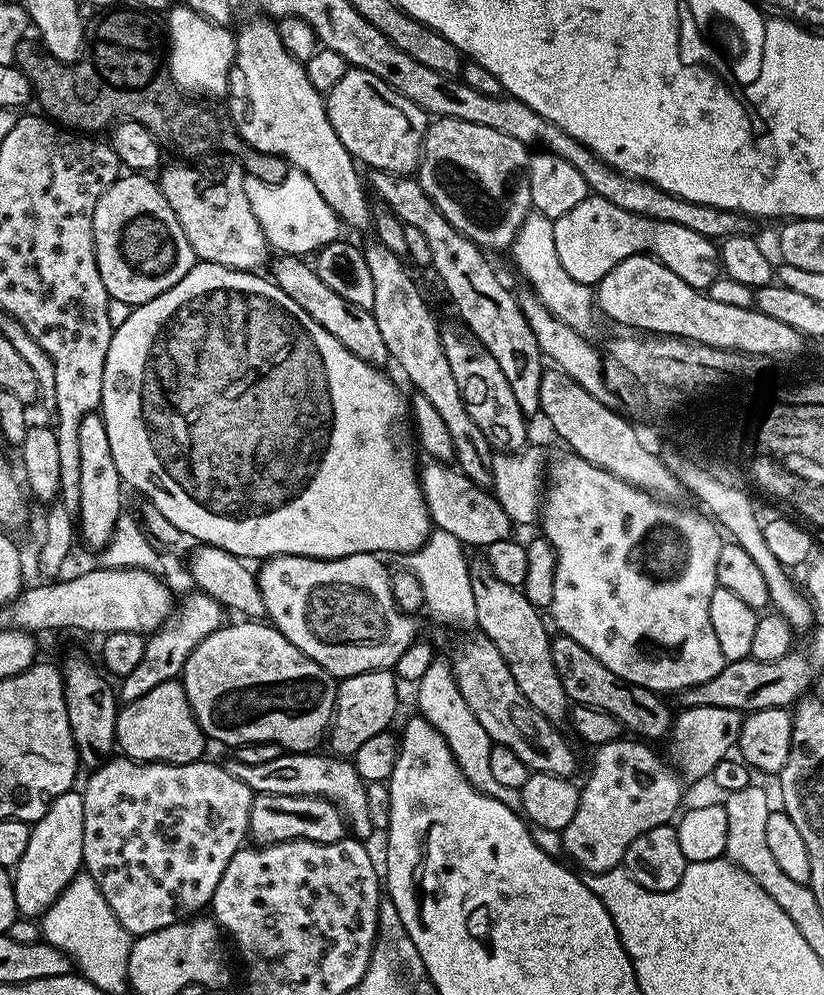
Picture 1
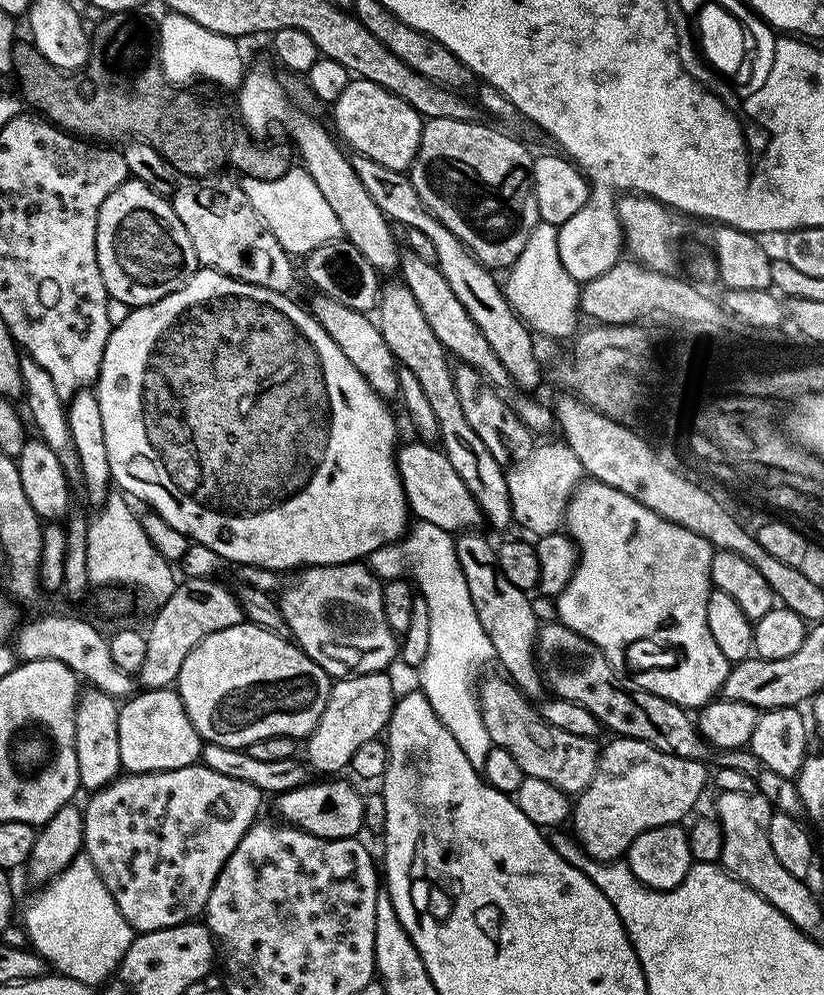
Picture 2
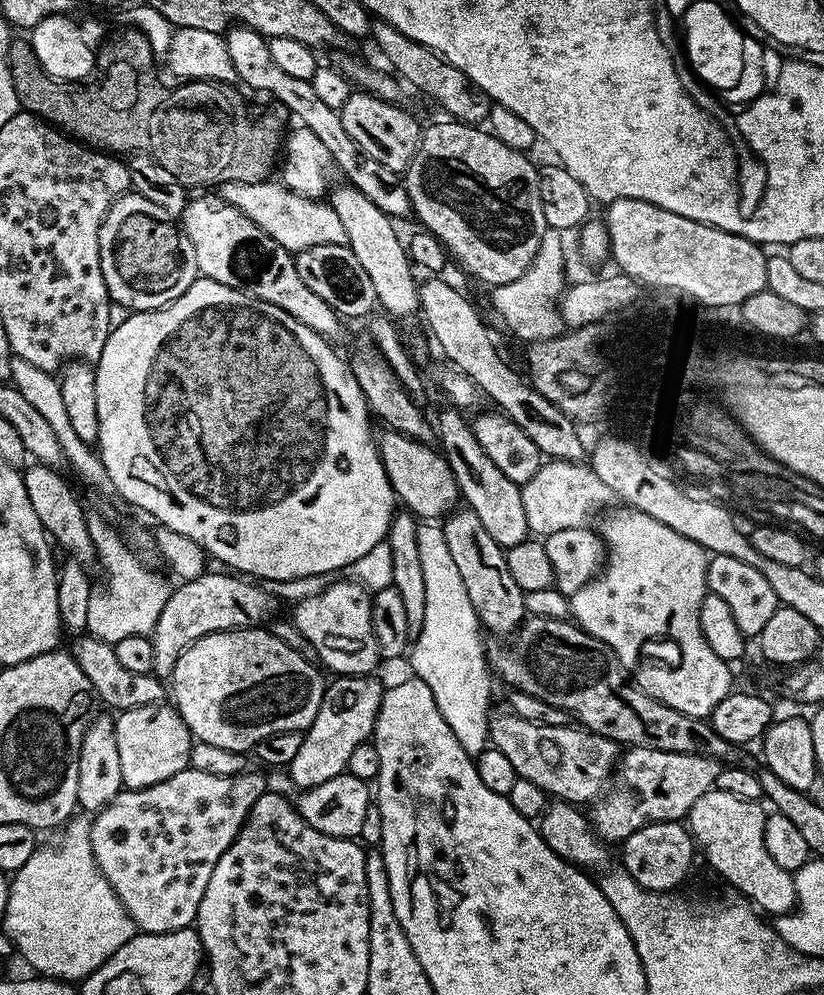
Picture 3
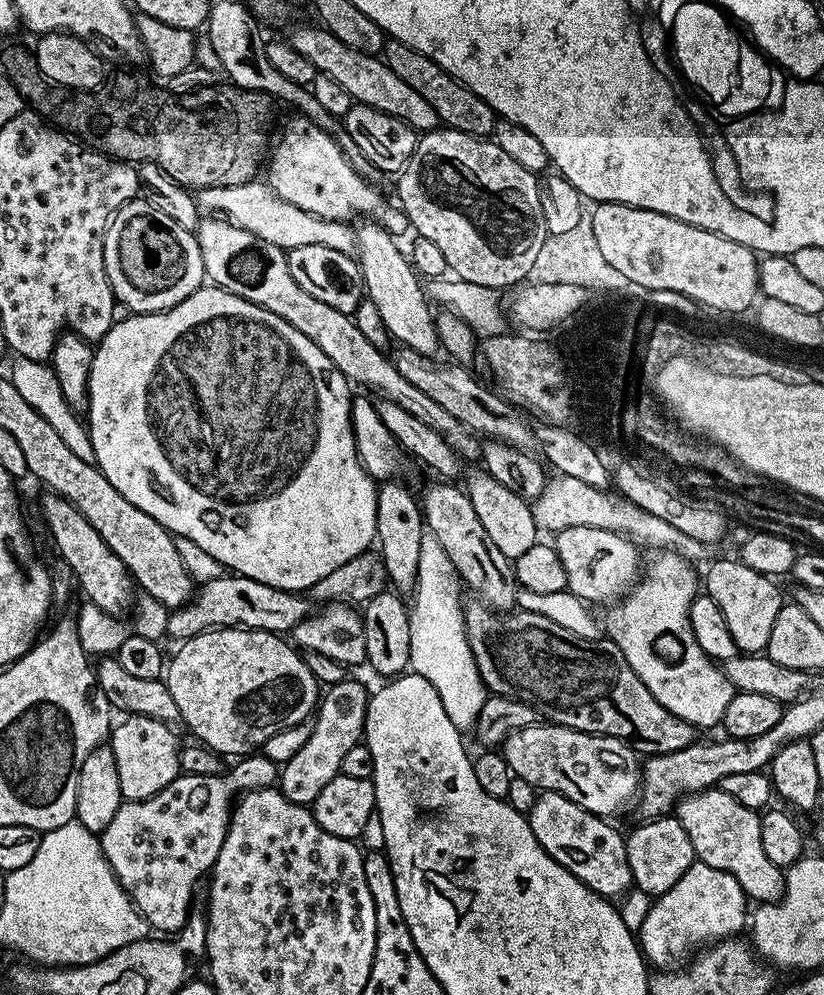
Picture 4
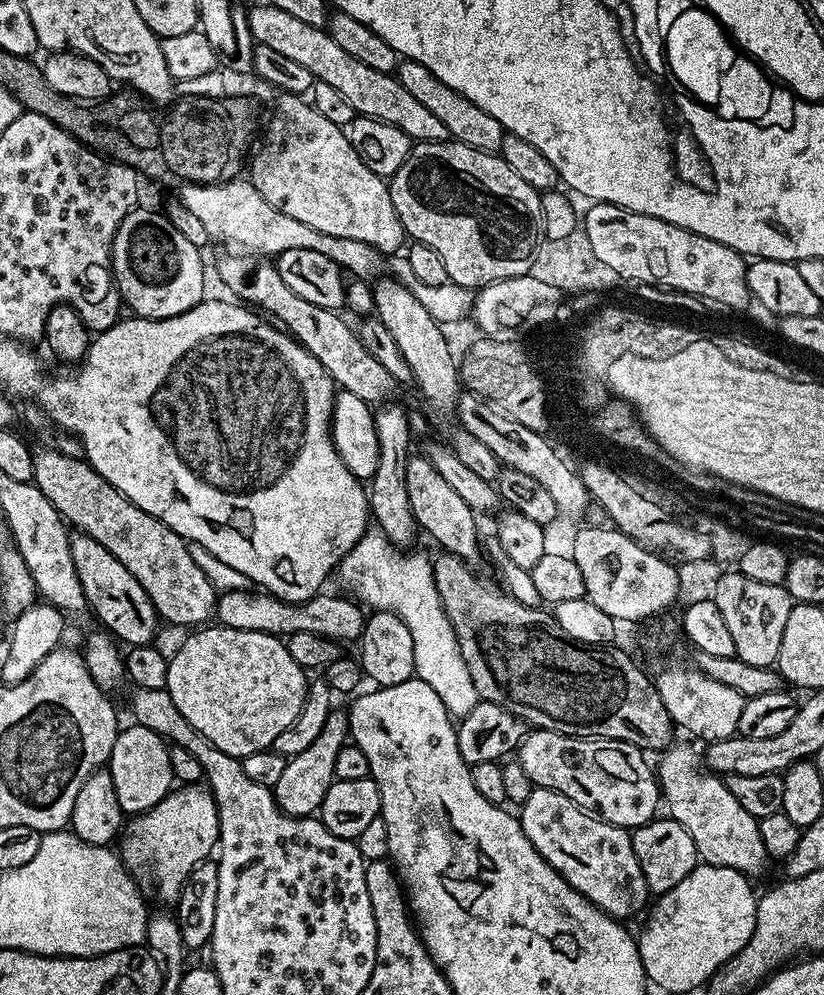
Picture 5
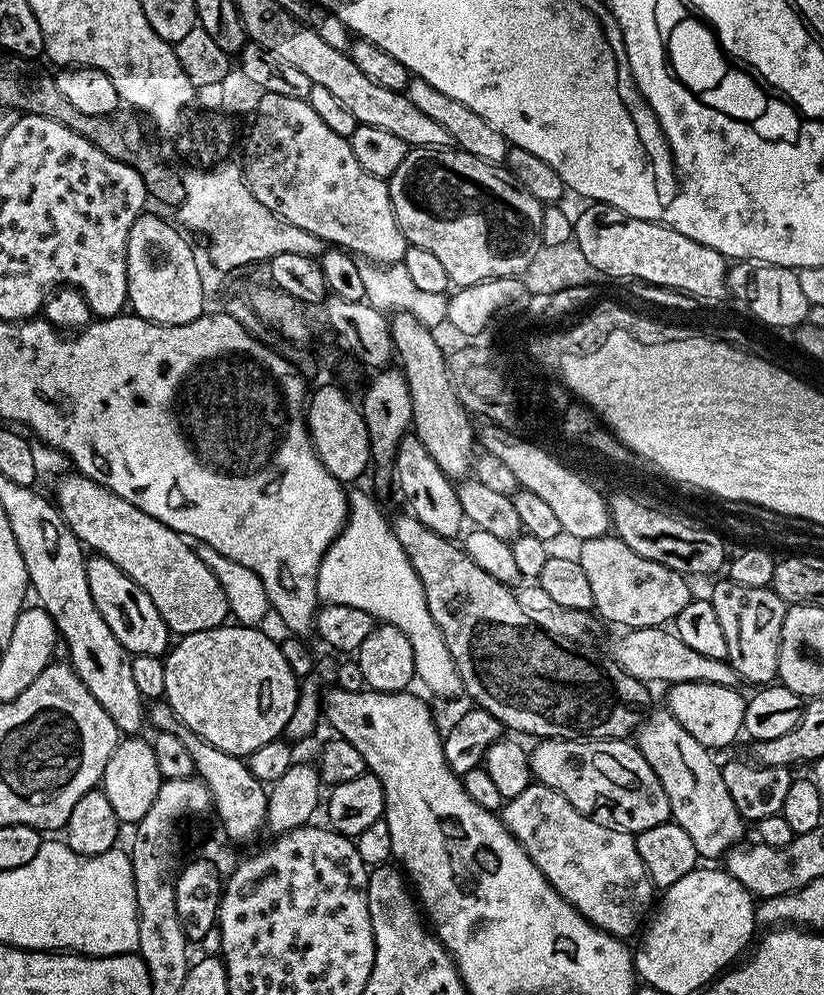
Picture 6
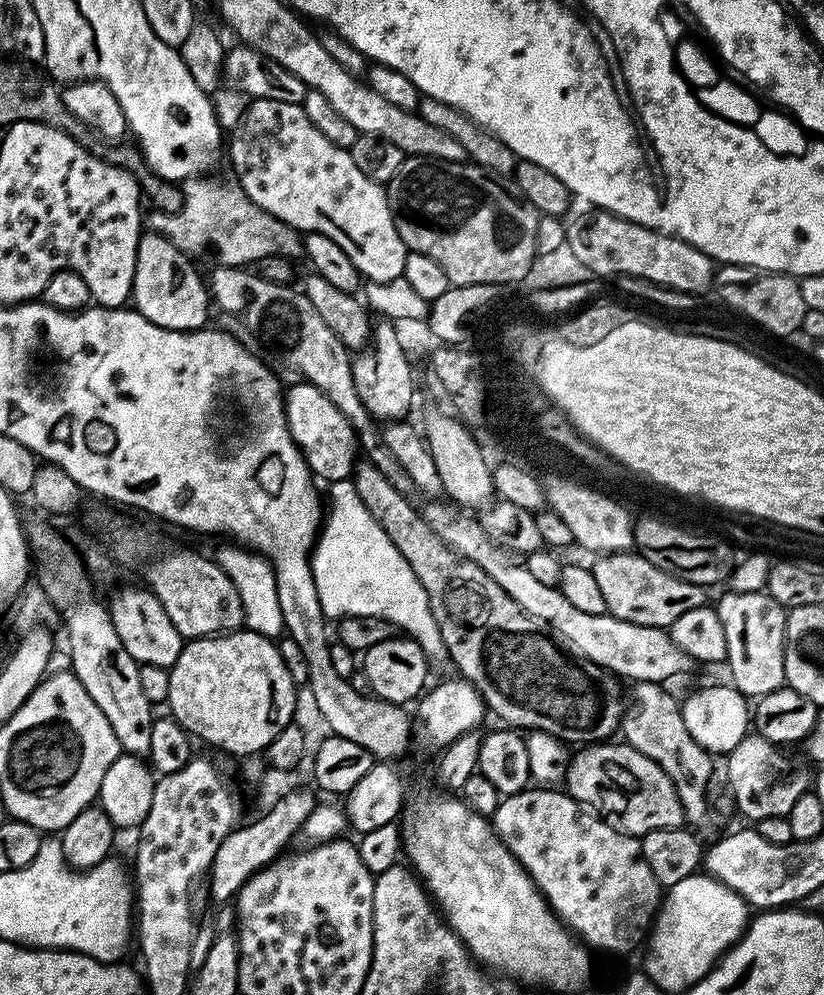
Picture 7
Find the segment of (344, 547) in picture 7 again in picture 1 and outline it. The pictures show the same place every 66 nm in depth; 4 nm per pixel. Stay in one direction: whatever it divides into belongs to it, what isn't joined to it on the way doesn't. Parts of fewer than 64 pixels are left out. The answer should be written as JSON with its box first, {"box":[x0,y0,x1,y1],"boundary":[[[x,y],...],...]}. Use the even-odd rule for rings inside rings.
{"box":[410,527,519,809],"boundary":[[[433,527],[429,532],[426,542],[410,556],[410,567],[413,574],[422,582],[422,594],[427,611],[432,611],[444,624],[469,624],[475,625],[474,590],[470,590],[470,570],[468,569],[469,557],[464,557],[465,545],[460,543],[460,537],[446,534],[444,528]],[[433,662],[430,670],[426,670],[426,674],[422,674],[422,678],[415,688],[416,704],[420,707],[417,708],[419,715],[423,716],[424,720],[448,743],[453,758],[466,774],[468,781],[476,787],[477,792],[485,792],[498,802],[502,802],[510,808],[519,809],[519,791],[515,788],[501,786],[490,771],[490,750],[493,742],[486,734],[486,730],[482,730],[482,722],[478,722],[478,718],[474,718],[474,714],[470,710],[470,706],[466,706],[466,698],[462,698],[462,694],[458,690],[451,667],[447,663]]]}

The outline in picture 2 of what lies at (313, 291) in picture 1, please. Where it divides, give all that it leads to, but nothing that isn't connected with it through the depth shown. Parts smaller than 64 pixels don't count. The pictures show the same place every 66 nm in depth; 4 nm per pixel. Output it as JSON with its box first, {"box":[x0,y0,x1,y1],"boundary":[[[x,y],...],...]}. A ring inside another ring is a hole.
{"box":[310,294,399,397],"boundary":[[[319,294],[313,297],[312,304],[310,303],[312,316],[320,323],[322,330],[326,330],[326,334],[330,334],[334,342],[338,342],[342,354],[350,358],[350,363],[358,369],[358,374],[362,374],[362,378],[366,378],[366,382],[380,396],[399,397],[398,365],[390,346],[386,346],[386,338],[382,338],[379,323],[369,313],[350,310],[350,306],[342,306],[342,302],[334,302],[334,298],[326,298]]]}

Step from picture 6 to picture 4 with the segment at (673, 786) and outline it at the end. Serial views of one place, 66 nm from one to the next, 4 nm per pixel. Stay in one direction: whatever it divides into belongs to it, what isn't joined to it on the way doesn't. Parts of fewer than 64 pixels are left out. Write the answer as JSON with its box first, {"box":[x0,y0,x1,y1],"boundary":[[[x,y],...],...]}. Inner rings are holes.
{"box":[674,787,784,904],"boundary":[[[719,787],[710,788],[681,799],[674,809],[675,819],[686,830],[690,846],[694,846],[696,860],[717,870],[728,871],[738,880],[749,901],[769,904],[779,900],[784,892],[784,872],[766,854],[762,847],[760,816],[742,806]]]}

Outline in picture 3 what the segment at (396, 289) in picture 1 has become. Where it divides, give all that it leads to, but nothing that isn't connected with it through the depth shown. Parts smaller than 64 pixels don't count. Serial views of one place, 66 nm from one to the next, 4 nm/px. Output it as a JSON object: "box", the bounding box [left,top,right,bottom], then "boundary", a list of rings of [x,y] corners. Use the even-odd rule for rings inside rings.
{"box":[434,406,530,550],"boundary":[[[451,406],[445,409],[440,417],[435,417],[434,432],[438,444],[440,440],[442,455],[454,474],[463,503],[471,512],[478,514],[478,522],[482,522],[483,528],[500,548],[507,550],[518,546],[518,542],[530,536],[520,501],[521,485],[510,482],[510,478],[506,478],[506,474],[502,474],[502,470],[490,462],[478,438],[474,438],[471,423],[467,419],[464,421],[465,413]]]}

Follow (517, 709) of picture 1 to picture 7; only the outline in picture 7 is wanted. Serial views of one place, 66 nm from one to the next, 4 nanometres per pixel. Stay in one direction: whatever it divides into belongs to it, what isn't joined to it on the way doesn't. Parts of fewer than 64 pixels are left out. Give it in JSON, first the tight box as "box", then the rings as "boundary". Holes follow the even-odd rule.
{"box":[563,742,685,838],"boundary":[[[593,742],[581,747],[580,752],[569,759],[564,769],[563,787],[569,796],[572,796],[585,808],[596,813],[614,830],[625,832],[628,836],[637,838],[645,836],[647,832],[654,830],[666,830],[667,828],[685,827],[682,802],[678,802],[678,792],[674,790],[672,780],[658,767],[646,754],[638,749],[631,748],[627,742],[612,744],[613,742]]]}

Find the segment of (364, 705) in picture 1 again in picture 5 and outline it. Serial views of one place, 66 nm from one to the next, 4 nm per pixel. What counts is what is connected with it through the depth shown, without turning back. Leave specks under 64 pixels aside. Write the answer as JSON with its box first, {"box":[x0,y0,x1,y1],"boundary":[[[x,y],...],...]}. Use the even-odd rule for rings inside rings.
{"box":[274,710,349,816],"boundary":[[[333,710],[326,718],[326,726],[322,726],[322,734],[318,734],[318,739],[308,749],[302,750],[302,754],[287,757],[286,770],[282,770],[274,789],[278,806],[287,816],[319,813],[326,790],[330,790],[332,781],[336,779],[334,762],[338,760],[338,750],[342,750],[349,740],[347,715],[343,711]]]}

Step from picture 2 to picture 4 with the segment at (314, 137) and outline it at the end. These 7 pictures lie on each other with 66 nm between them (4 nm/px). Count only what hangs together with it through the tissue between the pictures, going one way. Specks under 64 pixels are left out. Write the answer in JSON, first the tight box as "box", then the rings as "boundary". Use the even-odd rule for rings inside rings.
{"box":[356,222,441,357],"boundary":[[[364,222],[356,228],[356,256],[360,273],[364,276],[366,299],[374,302],[378,315],[391,337],[401,345],[414,349],[420,355],[435,357],[441,349],[436,327],[435,315],[432,314],[425,285],[417,276],[412,261],[400,253],[396,245],[397,237],[375,222]]]}

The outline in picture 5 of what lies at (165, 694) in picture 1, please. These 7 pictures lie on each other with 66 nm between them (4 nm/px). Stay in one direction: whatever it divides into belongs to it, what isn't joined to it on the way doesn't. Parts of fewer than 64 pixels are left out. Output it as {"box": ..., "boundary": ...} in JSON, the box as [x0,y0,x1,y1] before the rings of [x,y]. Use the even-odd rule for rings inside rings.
{"box":[106,722,174,814],"boundary":[[[135,722],[129,725],[129,728],[121,727],[117,731],[106,770],[110,778],[114,778],[118,806],[125,814],[139,814],[158,806],[158,802],[162,802],[162,798],[166,798],[174,787],[168,753],[170,745],[146,726]]]}

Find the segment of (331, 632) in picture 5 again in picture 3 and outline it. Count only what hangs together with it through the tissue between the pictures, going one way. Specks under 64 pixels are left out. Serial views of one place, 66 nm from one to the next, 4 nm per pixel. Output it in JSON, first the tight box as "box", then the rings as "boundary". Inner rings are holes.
{"box":[150,571,270,677],"boundary":[[[205,571],[198,578],[177,583],[171,589],[169,601],[163,607],[150,637],[154,646],[155,675],[171,677],[178,658],[198,638],[209,636],[212,632],[263,625],[269,619],[268,604],[270,597],[260,589],[259,583],[240,574],[228,576]]]}

